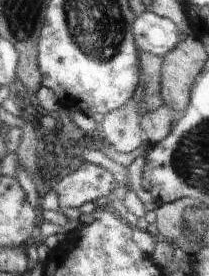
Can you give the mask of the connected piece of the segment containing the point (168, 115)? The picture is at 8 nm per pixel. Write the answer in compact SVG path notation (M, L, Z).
M163 104L153 111L147 111L140 116L140 125L145 139L152 144L163 140L182 116L183 113L173 110L167 104Z

